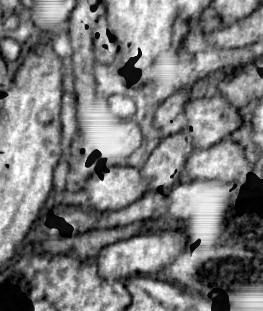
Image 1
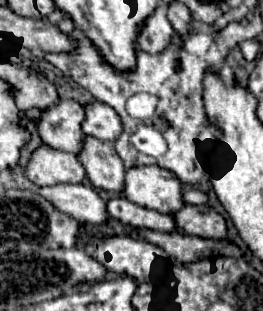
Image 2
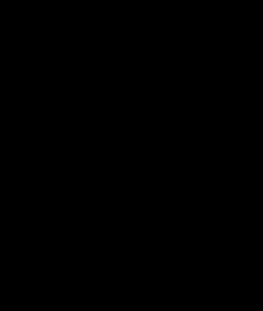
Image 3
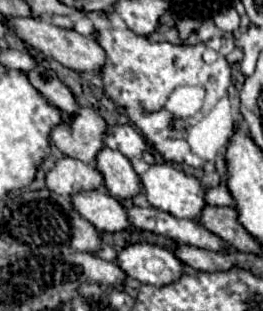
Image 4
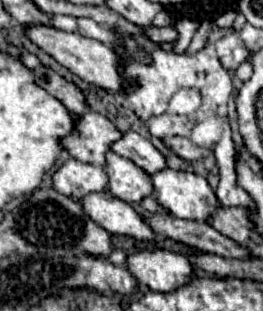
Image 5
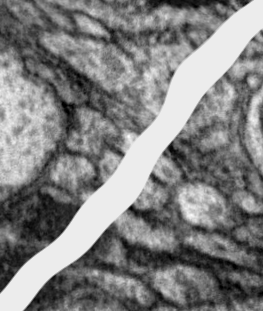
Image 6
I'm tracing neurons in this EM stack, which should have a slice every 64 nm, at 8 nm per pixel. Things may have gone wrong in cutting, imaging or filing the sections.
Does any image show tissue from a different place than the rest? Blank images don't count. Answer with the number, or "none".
none

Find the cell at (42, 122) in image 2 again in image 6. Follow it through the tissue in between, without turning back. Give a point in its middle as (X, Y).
(90, 132)

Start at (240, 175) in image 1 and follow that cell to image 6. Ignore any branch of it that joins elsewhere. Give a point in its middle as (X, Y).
(72, 171)

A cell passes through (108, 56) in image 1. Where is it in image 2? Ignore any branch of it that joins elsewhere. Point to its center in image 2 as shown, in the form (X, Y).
(156, 33)

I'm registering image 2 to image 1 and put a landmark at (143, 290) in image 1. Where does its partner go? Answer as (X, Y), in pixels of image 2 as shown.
(119, 290)

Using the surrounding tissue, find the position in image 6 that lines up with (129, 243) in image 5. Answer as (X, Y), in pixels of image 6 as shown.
(140, 252)

